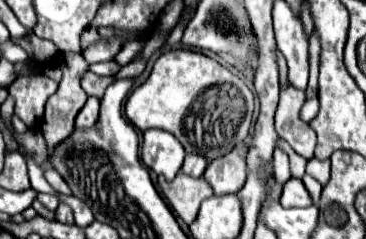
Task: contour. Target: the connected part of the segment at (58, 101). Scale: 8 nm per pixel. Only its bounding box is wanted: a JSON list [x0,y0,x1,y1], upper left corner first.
[41,53,89,169]

